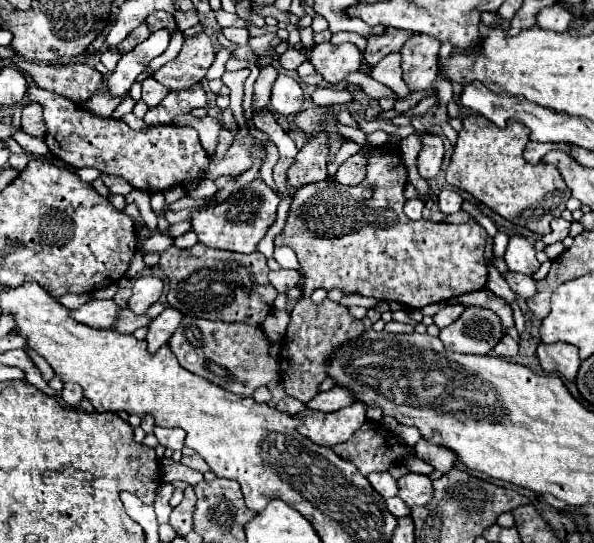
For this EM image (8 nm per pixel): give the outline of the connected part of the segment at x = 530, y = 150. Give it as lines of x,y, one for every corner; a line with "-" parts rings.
529,141
525,145
525,151
523,151
523,157
529,161
529,163
537,163
545,153
553,151
553,149
563,149
565,153
569,153
567,145
563,143
535,143
535,141

